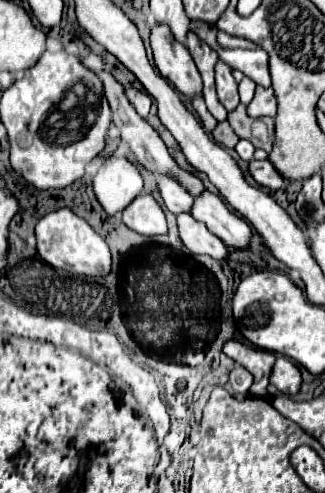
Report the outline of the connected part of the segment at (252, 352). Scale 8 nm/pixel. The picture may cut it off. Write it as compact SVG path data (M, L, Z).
M227 341L225 347L223 347L223 353L229 355L235 363L243 365L255 377L255 381L251 385L251 393L265 397L269 377L271 377L271 369L273 369L273 363L275 363L275 355L265 351L265 349L243 345L239 341Z

